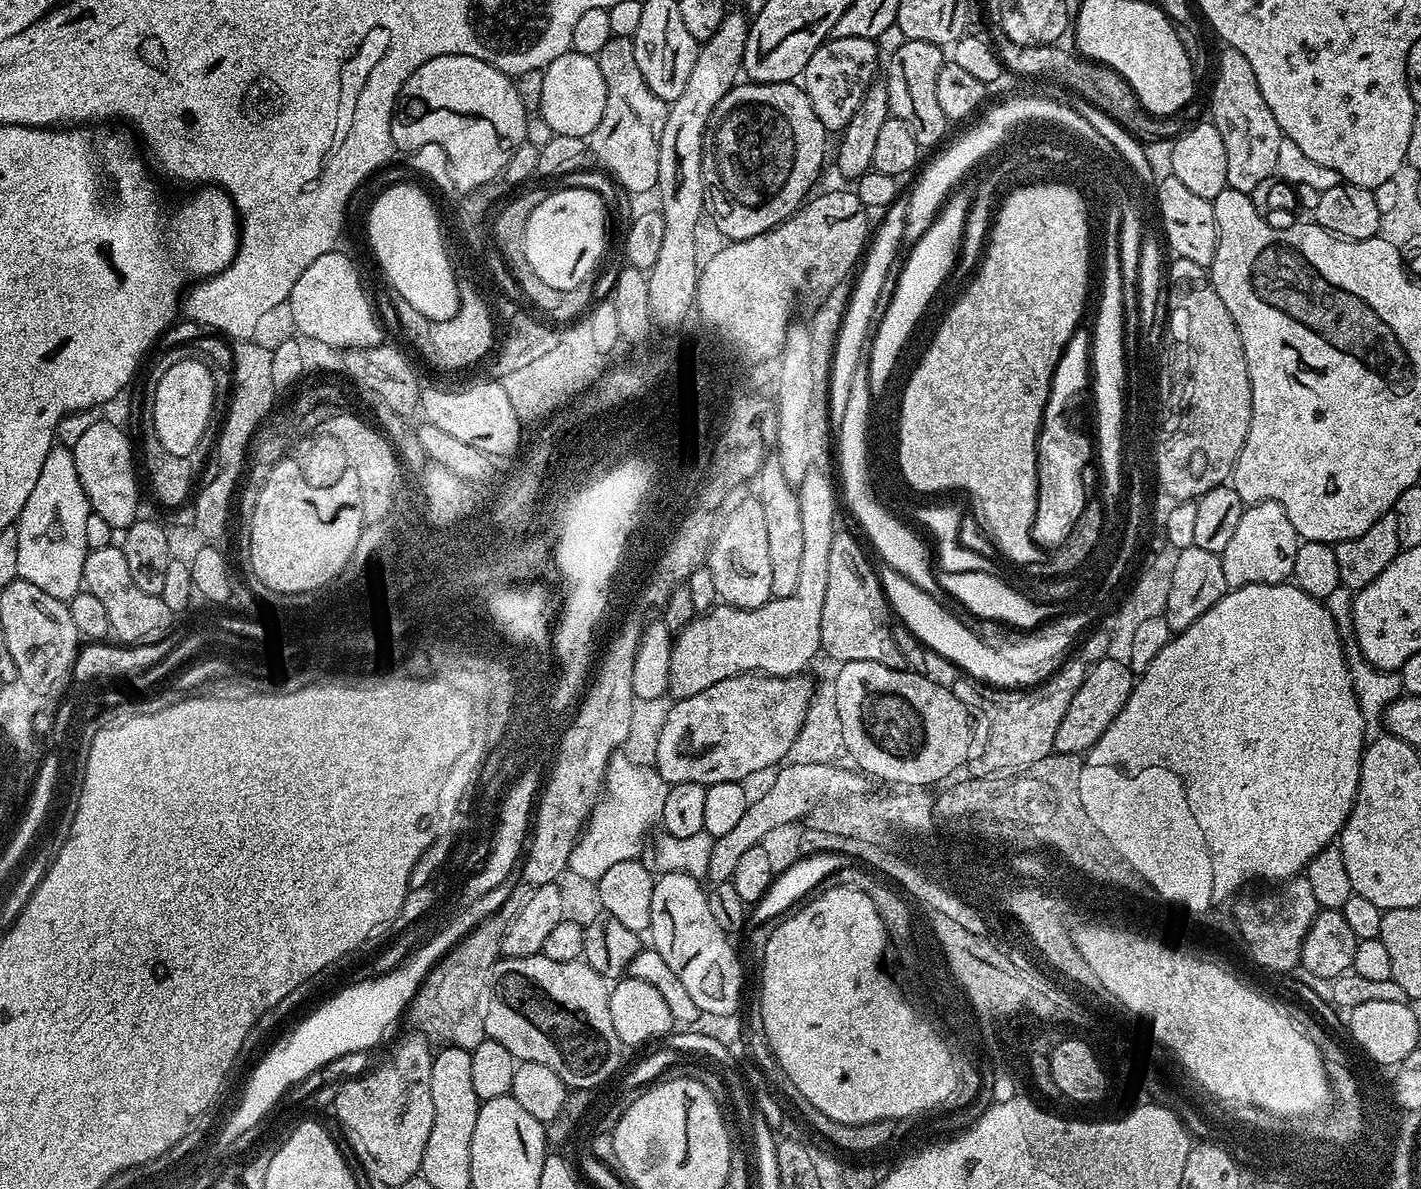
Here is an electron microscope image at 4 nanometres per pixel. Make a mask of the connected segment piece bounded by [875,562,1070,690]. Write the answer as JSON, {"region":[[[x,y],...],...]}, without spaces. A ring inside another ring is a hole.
{"region":[[[883,562],[875,565],[876,577],[884,588],[884,596],[888,599],[891,611],[898,615],[899,623],[905,624],[927,648],[942,654],[961,673],[967,674],[977,682],[995,686],[1000,690],[1023,690],[1035,686],[1048,679],[1066,657],[1062,650],[1070,650],[1065,639],[1051,640],[1047,634],[1040,634],[1037,640],[1028,634],[1025,640],[1017,644],[1005,643],[1003,646],[985,644],[971,632],[958,618],[954,618],[942,607],[935,596],[926,594],[914,582],[910,582],[898,570]]]}

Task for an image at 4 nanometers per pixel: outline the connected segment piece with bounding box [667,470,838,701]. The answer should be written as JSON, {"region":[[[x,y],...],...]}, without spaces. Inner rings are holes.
{"region":[[[809,470],[807,474],[801,478],[798,485],[798,495],[800,498],[800,509],[802,510],[802,562],[798,573],[798,586],[794,589],[794,594],[790,594],[786,598],[773,598],[767,600],[762,606],[757,608],[736,608],[733,604],[723,602],[717,603],[706,612],[696,614],[691,621],[680,631],[675,633],[672,642],[672,653],[670,654],[670,678],[668,679],[667,695],[673,701],[685,700],[686,698],[694,698],[694,694],[702,694],[702,690],[706,690],[710,686],[714,686],[718,682],[722,682],[731,676],[740,676],[744,672],[759,672],[765,676],[798,676],[805,671],[813,663],[813,660],[821,651],[820,635],[822,634],[822,602],[826,602],[826,581],[828,581],[830,567],[830,542],[834,542],[838,525],[836,525],[836,496],[838,500],[838,492],[832,489],[832,484],[816,470]]]}

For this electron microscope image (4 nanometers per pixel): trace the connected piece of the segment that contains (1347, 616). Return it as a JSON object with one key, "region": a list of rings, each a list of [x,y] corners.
{"region":[[[1338,587],[1331,594],[1326,594],[1323,600],[1330,618],[1334,618],[1334,626],[1340,635],[1340,641],[1344,643],[1344,657],[1348,663],[1348,673],[1352,675],[1352,689],[1358,702],[1358,710],[1362,710],[1362,722],[1364,723],[1365,741],[1377,740],[1385,731],[1384,715],[1386,710],[1395,700],[1399,700],[1404,692],[1404,684],[1400,680],[1399,671],[1384,672],[1380,668],[1373,666],[1366,654],[1358,646],[1358,638],[1354,630],[1354,593],[1346,587]]]}

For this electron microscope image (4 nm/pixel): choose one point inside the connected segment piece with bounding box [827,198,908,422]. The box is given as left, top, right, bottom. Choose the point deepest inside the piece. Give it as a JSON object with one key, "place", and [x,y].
{"place":[850,344]}

